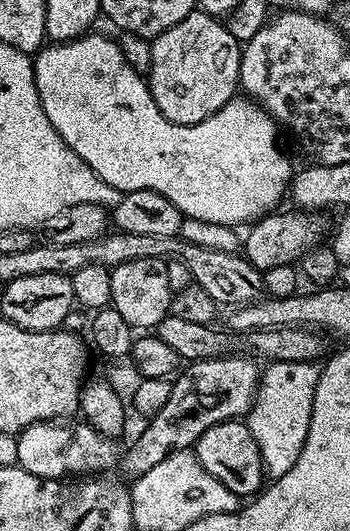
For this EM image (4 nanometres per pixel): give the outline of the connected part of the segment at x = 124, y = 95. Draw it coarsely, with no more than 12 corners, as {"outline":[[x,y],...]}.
{"outline":[[118,40],[33,60],[53,131],[120,194],[232,227],[280,208],[280,126],[149,103]]}

